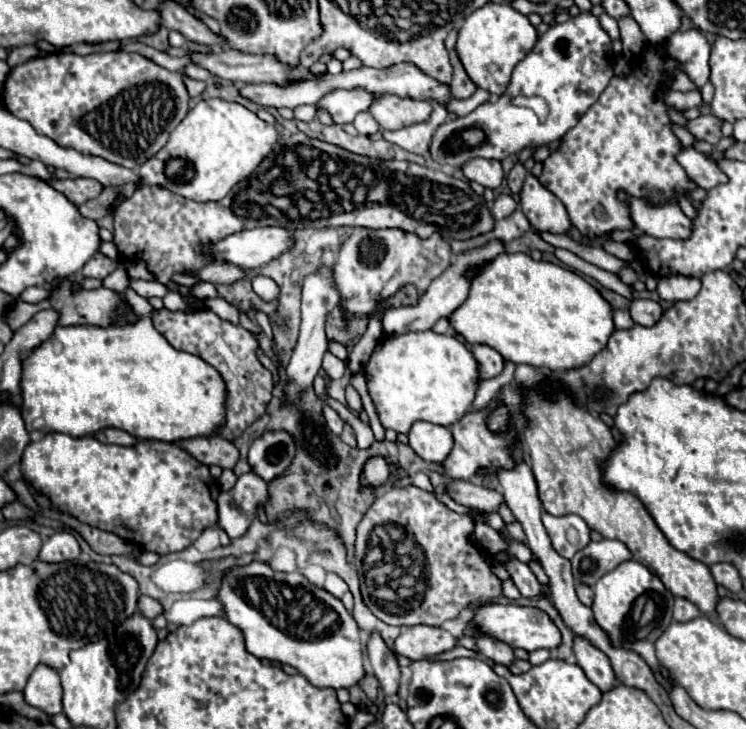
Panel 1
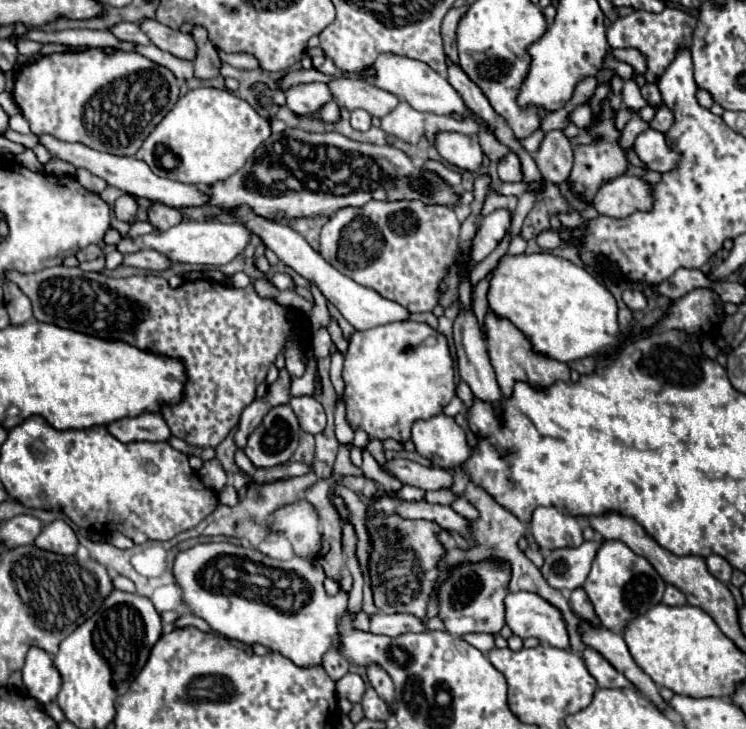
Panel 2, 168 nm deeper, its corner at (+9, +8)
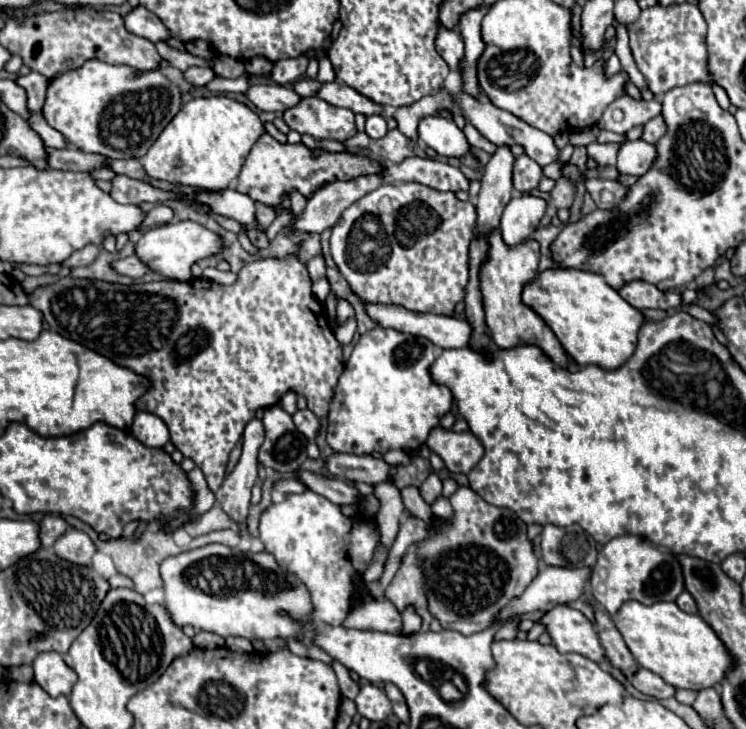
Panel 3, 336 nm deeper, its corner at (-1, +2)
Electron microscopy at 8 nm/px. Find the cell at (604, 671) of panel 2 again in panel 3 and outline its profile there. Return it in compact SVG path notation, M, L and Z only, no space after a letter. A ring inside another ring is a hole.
M639 666L639 670L635 672L635 678L631 678L633 688L637 688L639 692L653 696L653 698L669 698L675 694L675 688L665 684L663 678L659 678L657 674L651 674L649 670L643 670Z

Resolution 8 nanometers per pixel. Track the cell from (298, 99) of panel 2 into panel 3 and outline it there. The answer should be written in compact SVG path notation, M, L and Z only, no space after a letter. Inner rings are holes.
M255 84L249 88L247 98L257 108L271 112L285 112L303 100L303 96L299 96L293 88L285 88L279 84Z

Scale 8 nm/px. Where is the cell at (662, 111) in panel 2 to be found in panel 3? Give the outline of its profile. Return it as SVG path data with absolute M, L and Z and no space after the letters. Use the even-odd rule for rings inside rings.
M655 116L653 120L649 120L645 124L645 132L643 132L641 138L647 140L647 142L651 142L651 144L655 144L663 136L663 130L667 130L667 124L663 122L663 116Z

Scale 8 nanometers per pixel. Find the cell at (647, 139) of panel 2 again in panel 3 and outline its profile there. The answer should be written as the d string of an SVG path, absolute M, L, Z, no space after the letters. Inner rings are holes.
M635 140L625 142L617 156L617 170L619 174L631 174L631 176L643 176L651 162L655 162L655 144Z

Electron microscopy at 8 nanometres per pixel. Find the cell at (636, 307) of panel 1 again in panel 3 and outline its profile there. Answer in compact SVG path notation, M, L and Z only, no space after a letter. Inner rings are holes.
M629 282L619 290L621 298L627 300L631 306L645 310L645 308L661 308L671 310L681 304L681 296L677 292L663 292L649 282Z

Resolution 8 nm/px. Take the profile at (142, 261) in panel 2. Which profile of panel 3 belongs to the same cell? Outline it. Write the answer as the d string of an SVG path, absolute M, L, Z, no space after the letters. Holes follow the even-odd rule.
M129 256L129 258L121 258L113 264L113 268L119 272L119 274L125 274L125 276L131 276L131 278L141 278L149 272L147 266L143 266L143 262L139 262L139 258Z

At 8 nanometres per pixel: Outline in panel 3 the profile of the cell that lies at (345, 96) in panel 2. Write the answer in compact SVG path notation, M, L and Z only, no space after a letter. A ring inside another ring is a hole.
M339 80L323 84L321 90L317 92L317 96L333 106L349 108L355 114L365 114L365 116L381 114L381 106L377 102L371 102L371 98L359 94L355 88L347 86L345 82L339 82Z

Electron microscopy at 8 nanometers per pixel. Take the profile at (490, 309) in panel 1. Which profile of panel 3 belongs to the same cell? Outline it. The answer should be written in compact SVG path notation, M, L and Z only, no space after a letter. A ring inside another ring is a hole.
M549 268L545 272L539 272L535 280L527 282L521 294L521 300L525 306L535 310L543 318L543 322L553 330L565 352L579 364L597 364L601 368L619 368L623 362L631 358L637 346L637 332L643 324L643 314L627 304L611 286L607 286L605 278L595 272L583 272L583 270L563 270L563 268Z

